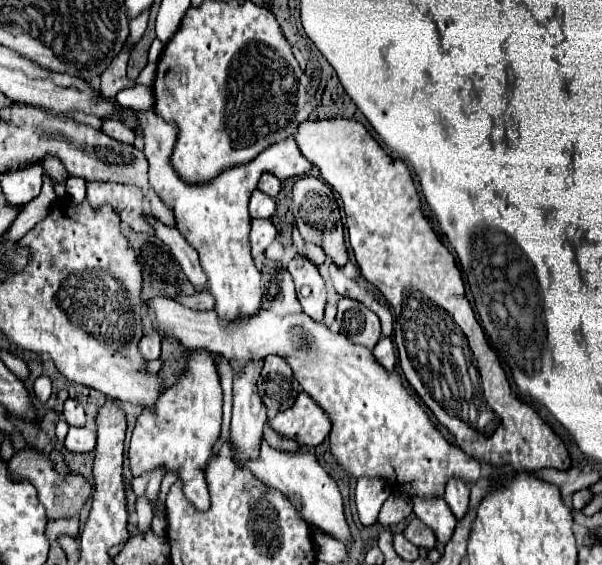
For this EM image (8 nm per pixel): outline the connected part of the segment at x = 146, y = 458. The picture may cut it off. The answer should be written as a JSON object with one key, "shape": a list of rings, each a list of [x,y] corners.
{"shape":[[[195,348],[187,356],[185,368],[179,372],[177,382],[165,388],[151,408],[145,408],[135,422],[129,468],[133,476],[141,476],[153,470],[165,470],[165,474],[177,474],[185,498],[201,512],[211,506],[205,470],[215,456],[213,446],[221,436],[221,404],[223,390],[213,356],[205,348]]]}

